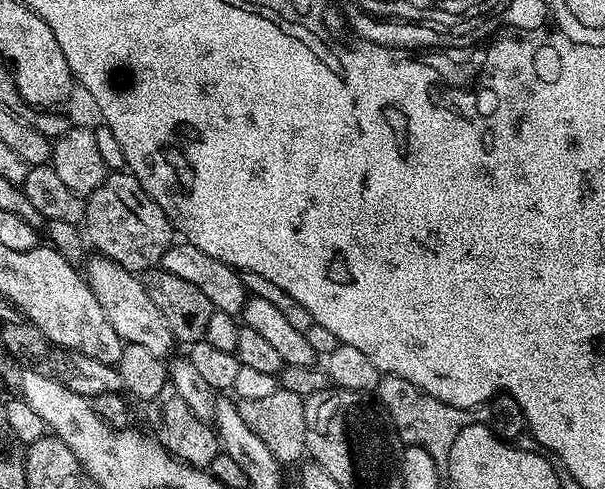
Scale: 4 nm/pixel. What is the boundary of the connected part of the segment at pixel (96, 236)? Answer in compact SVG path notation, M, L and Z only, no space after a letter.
M131 172L109 173L104 183L87 195L82 226L87 241L96 245L97 255L114 260L133 272L159 267L162 256L174 242L172 223Z

